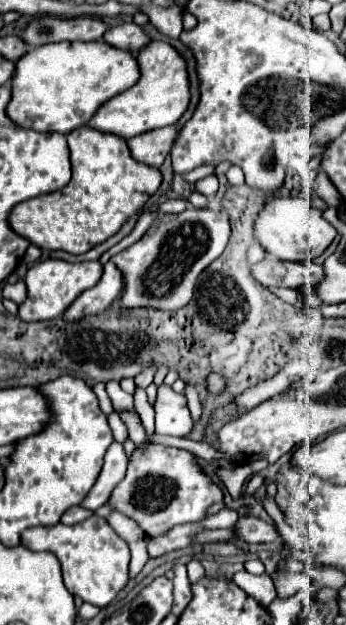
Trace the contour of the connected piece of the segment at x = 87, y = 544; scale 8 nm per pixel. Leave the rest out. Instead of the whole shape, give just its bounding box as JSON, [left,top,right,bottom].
[21,515,129,609]

